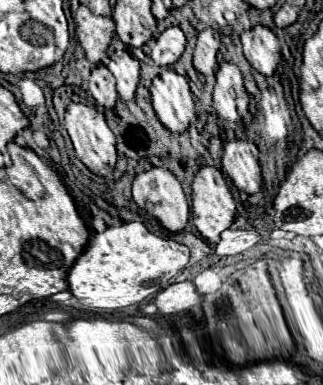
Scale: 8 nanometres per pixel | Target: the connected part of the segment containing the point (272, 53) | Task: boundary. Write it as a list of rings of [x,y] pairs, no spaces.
[[[256,25],[244,31],[240,39],[244,45],[244,57],[250,61],[250,65],[266,77],[272,75],[282,59],[278,35],[264,25]]]

